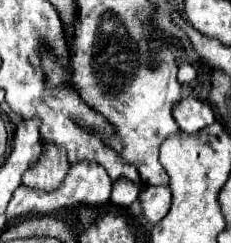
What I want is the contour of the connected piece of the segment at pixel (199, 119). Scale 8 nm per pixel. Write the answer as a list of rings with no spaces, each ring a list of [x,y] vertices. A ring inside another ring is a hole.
[[[189,95],[189,97],[183,97],[173,107],[173,117],[175,117],[181,131],[197,133],[215,121],[215,111],[209,103],[201,101],[195,95]]]

